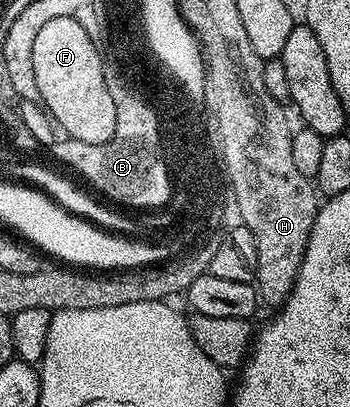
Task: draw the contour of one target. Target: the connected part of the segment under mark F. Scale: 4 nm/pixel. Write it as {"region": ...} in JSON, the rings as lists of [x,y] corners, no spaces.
{"region":[[[69,17],[46,22],[33,41],[33,69],[41,104],[72,141],[104,144],[117,130],[117,106],[105,86],[102,58],[85,28]]]}

